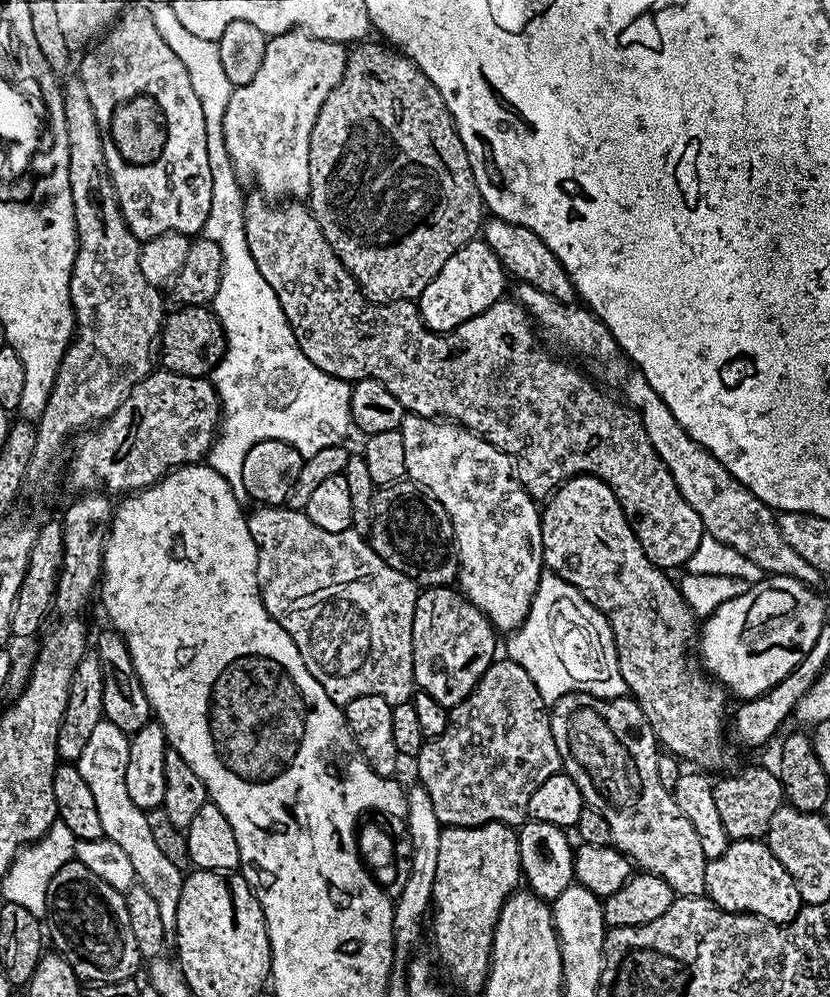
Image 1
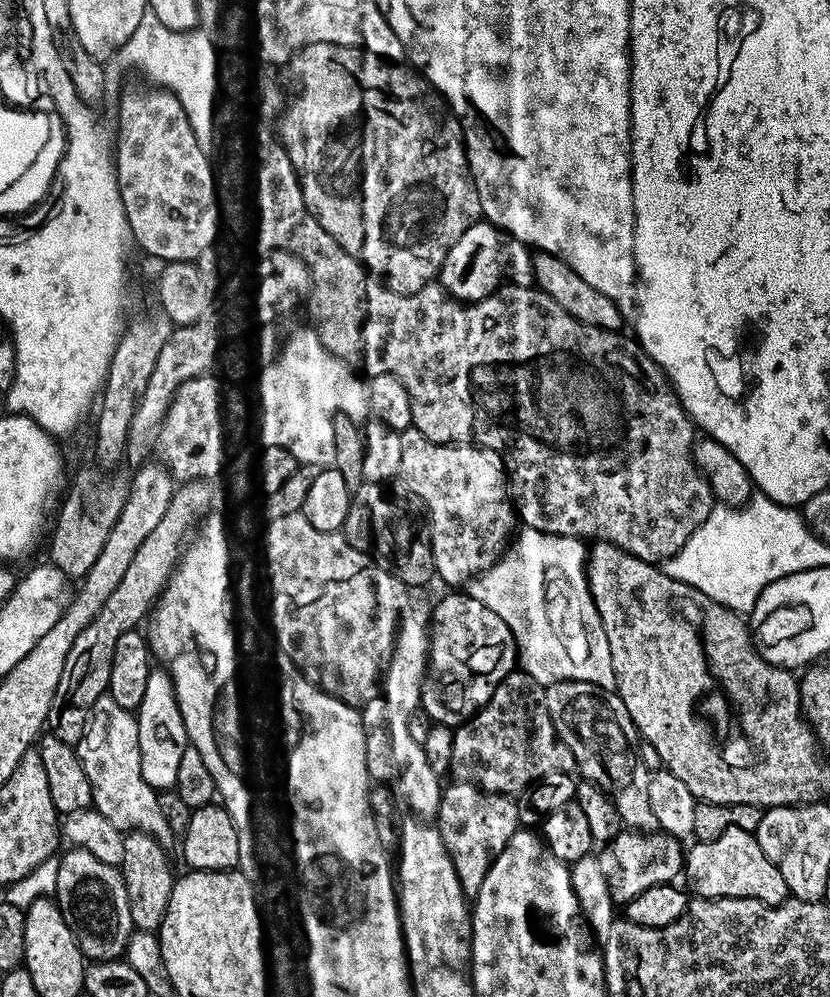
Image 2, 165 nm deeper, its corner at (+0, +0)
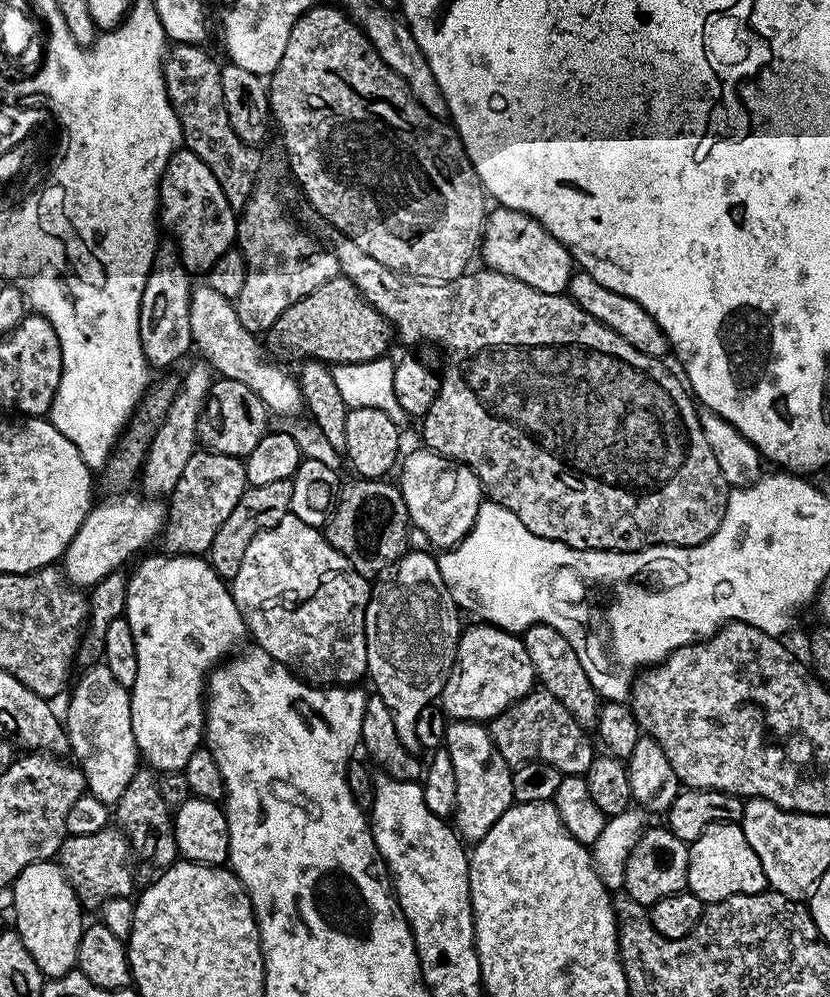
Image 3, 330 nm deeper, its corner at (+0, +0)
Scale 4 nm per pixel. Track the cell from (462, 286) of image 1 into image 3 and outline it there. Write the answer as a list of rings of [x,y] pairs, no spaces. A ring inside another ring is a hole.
[[[493,207],[487,213],[484,234],[478,249],[484,255],[485,269],[506,274],[518,282],[526,282],[534,290],[542,290],[542,294],[563,296],[567,293],[568,284],[572,281],[574,261],[571,254],[530,214],[510,210],[509,208]]]

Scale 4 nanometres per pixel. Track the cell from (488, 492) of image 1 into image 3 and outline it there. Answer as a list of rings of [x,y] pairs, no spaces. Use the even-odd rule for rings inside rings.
[[[431,450],[419,451],[409,456],[407,453],[399,469],[398,487],[408,507],[409,521],[415,529],[425,534],[429,545],[437,544],[440,550],[455,548],[476,527],[476,516],[486,500],[485,489],[480,483],[480,477],[471,468]]]

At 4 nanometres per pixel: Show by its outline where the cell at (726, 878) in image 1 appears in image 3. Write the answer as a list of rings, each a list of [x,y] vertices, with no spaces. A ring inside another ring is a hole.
[[[715,827],[705,828],[699,842],[688,849],[688,886],[687,891],[699,893],[700,884],[712,883],[717,901],[727,900],[730,896],[754,896],[768,888],[768,879],[754,854],[748,848],[743,835],[723,836],[723,831]]]

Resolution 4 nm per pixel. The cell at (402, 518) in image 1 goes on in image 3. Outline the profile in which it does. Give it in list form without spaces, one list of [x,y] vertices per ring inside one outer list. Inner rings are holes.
[[[352,478],[345,483],[340,490],[340,501],[332,512],[332,517],[323,529],[323,536],[328,540],[330,546],[340,551],[349,562],[353,564],[354,571],[361,572],[369,578],[375,577],[375,572],[387,573],[395,565],[396,561],[404,557],[409,551],[410,521],[408,518],[408,507],[400,494],[400,489],[395,483],[387,484],[387,479],[366,480],[363,478]]]

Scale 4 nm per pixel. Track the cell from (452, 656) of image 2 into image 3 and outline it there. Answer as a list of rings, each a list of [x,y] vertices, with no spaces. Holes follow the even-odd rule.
[[[487,622],[479,623],[461,631],[456,662],[444,683],[442,707],[452,720],[490,722],[533,691],[538,680],[530,654],[519,635]]]

